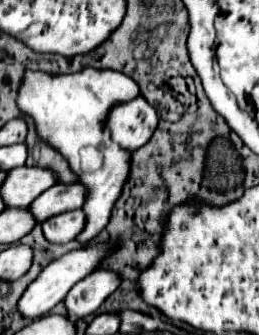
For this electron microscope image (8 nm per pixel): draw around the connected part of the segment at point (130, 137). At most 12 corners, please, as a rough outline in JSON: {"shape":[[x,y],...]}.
{"shape":[[143,97],[117,105],[107,129],[125,149],[151,139],[157,111]]}

